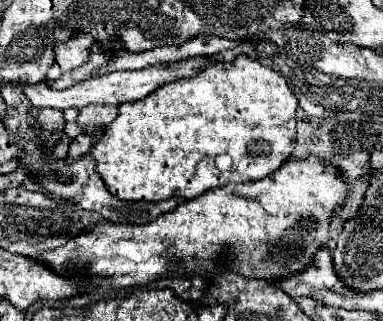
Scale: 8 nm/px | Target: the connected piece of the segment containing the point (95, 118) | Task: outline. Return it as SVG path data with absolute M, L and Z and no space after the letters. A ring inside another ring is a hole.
M108 105L108 107L84 107L82 113L78 115L78 125L84 127L86 135L92 135L94 133L94 127L96 125L108 125L112 123L112 119L118 115L118 107Z

